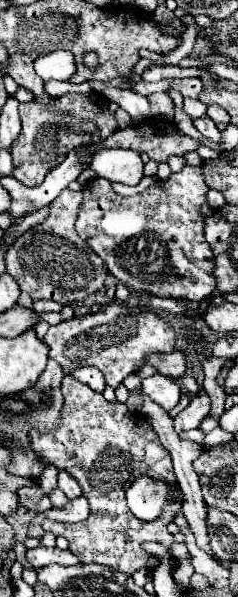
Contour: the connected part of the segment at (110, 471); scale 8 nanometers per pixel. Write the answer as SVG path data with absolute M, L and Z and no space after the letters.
M64 376L62 380L64 408L62 422L50 432L30 430L30 448L42 456L46 464L56 466L58 470L68 472L84 490L86 500L90 502L90 516L78 524L58 524L42 522L42 528L54 536L64 536L70 542L70 552L78 556L80 562L98 562L126 574L136 572L138 568L156 568L160 556L144 552L144 542L158 542L172 550L174 536L166 526L174 520L174 514L180 510L180 504L174 502L172 508L166 506L162 518L152 522L142 522L128 512L124 490L140 474L150 474L154 478L170 478L174 482L172 460L168 450L160 444L158 434L152 430L150 422L140 420L134 412L120 402L108 402L100 392L90 390L86 384Z

